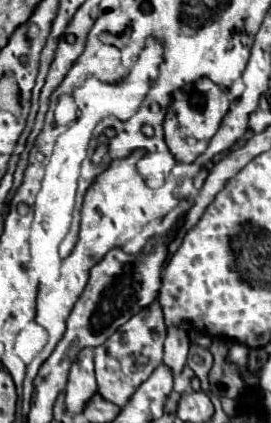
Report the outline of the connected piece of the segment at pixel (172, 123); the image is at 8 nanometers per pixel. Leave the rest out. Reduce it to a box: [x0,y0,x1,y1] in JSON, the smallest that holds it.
[164,79,230,163]

